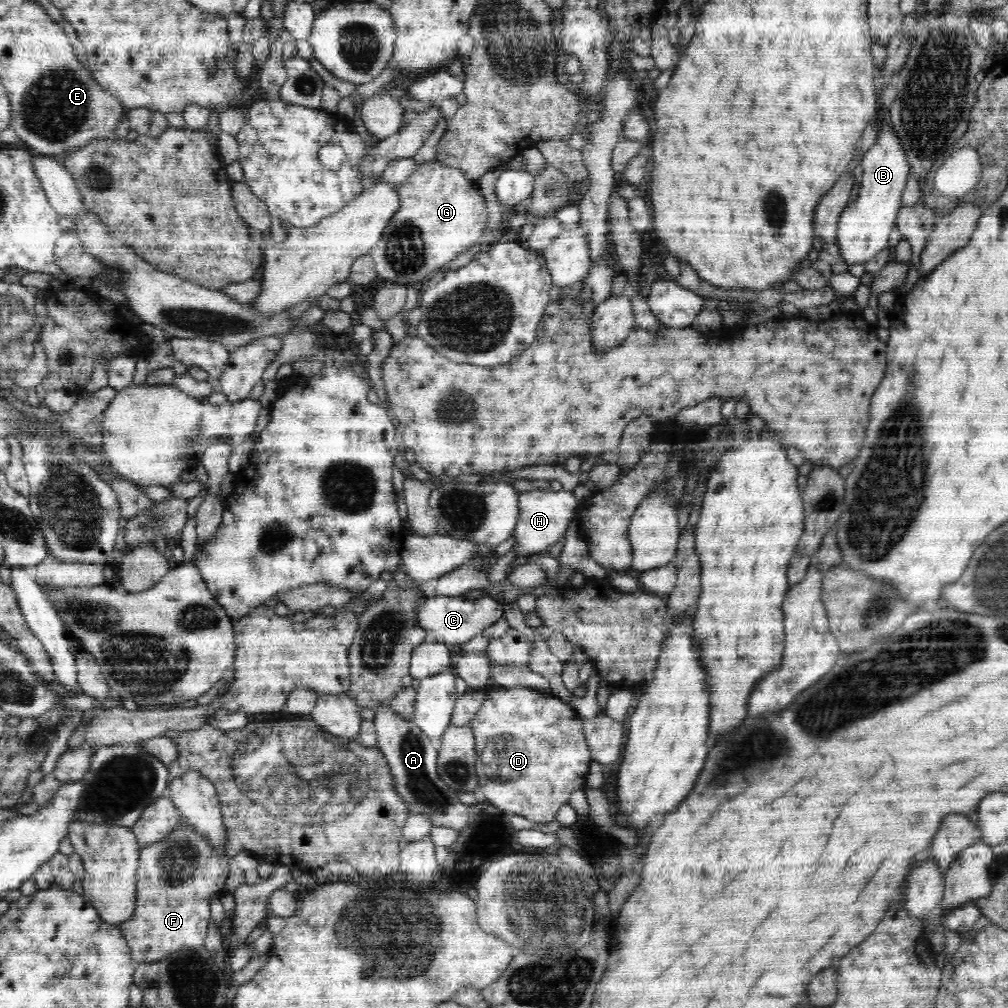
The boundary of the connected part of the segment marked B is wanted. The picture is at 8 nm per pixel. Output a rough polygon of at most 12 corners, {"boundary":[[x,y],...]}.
{"boundary":[[892,128],[860,158],[839,218],[847,268],[890,247],[909,159]]}

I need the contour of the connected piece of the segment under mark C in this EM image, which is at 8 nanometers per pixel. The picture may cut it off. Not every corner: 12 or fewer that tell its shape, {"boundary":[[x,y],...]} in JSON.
{"boundary":[[484,596],[421,600],[417,624],[431,640],[464,644],[503,615]]}

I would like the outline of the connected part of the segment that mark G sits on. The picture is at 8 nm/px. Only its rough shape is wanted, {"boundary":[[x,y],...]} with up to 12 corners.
{"boundary":[[418,165],[369,252],[378,278],[426,283],[488,226],[459,168]]}

